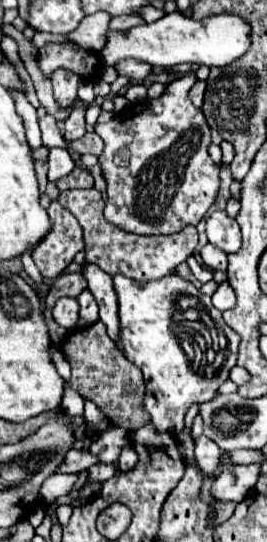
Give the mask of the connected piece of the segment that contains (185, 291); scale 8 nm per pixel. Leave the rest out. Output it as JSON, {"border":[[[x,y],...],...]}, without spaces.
{"border":[[[176,272],[162,276],[162,280],[148,282],[138,282],[126,276],[114,276],[114,290],[120,306],[118,348],[144,374],[146,382],[144,410],[152,416],[152,422],[158,430],[170,430],[172,434],[178,434],[184,428],[186,410],[192,404],[212,400],[218,386],[228,378],[230,368],[236,364],[240,336],[224,324],[222,314],[212,306],[210,296],[200,298],[200,290],[192,282],[178,276]]]}

